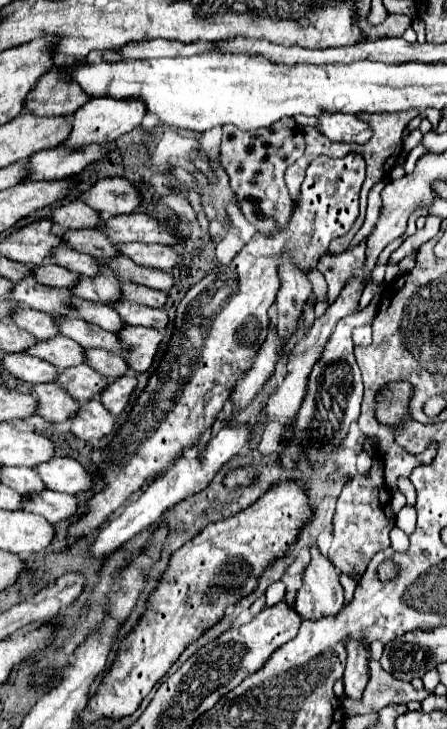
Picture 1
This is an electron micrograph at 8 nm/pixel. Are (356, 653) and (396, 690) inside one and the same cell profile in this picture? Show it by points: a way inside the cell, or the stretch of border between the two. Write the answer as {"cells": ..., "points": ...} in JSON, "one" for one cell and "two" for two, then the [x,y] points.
{"cells":"two","points":[[350,700],[360,700],[370,680],[367,660],[368,652],[364,643]]}

